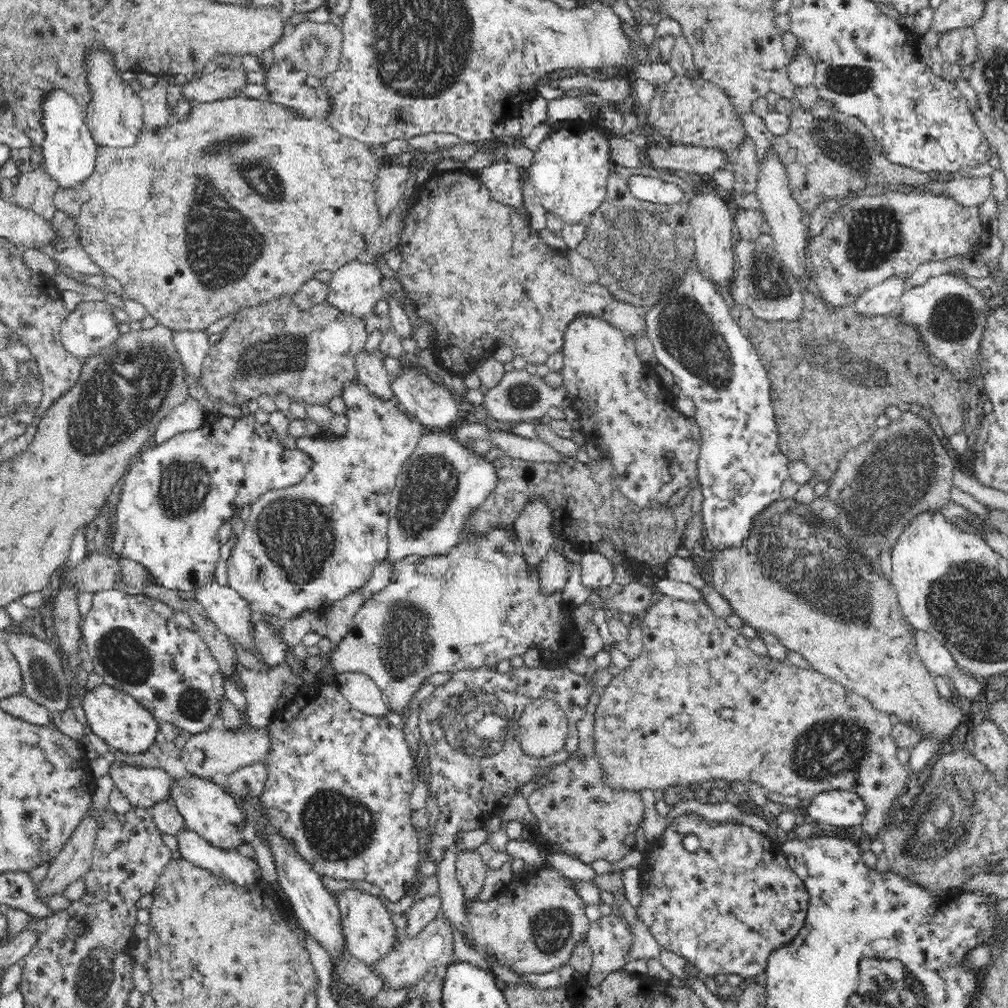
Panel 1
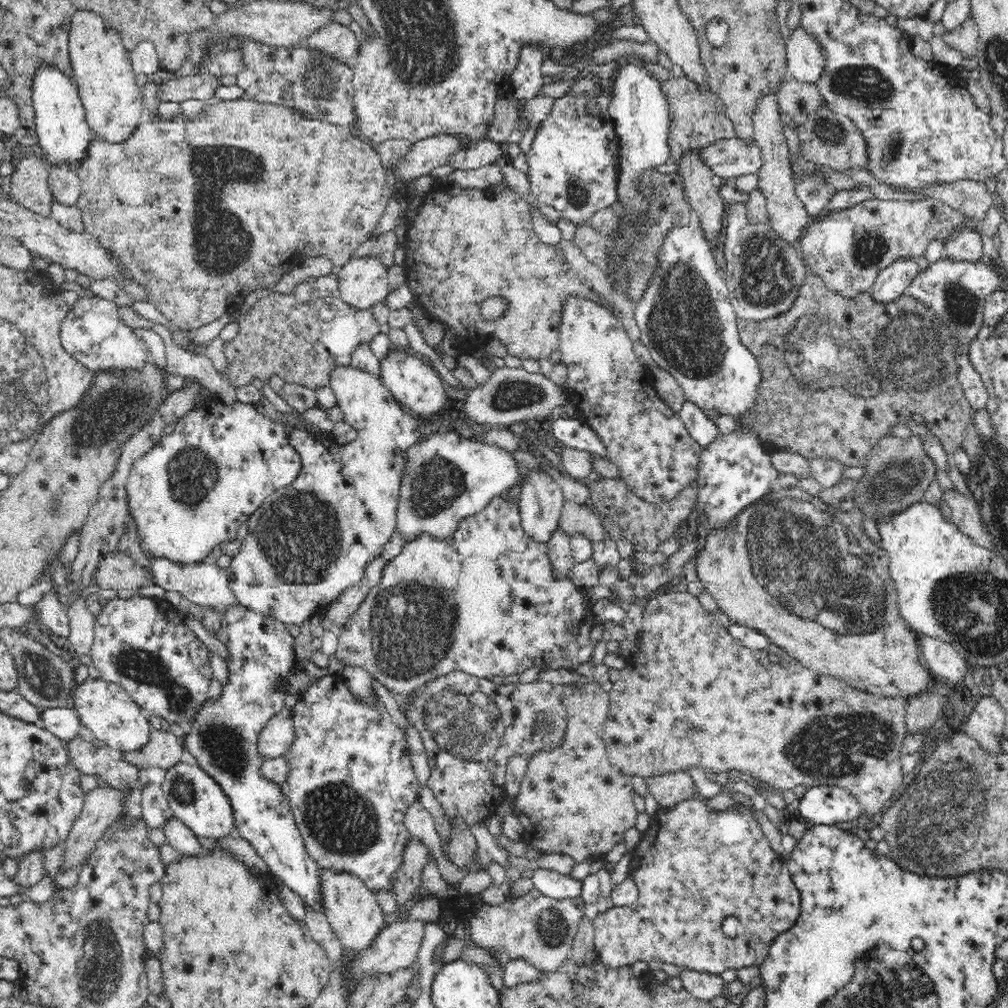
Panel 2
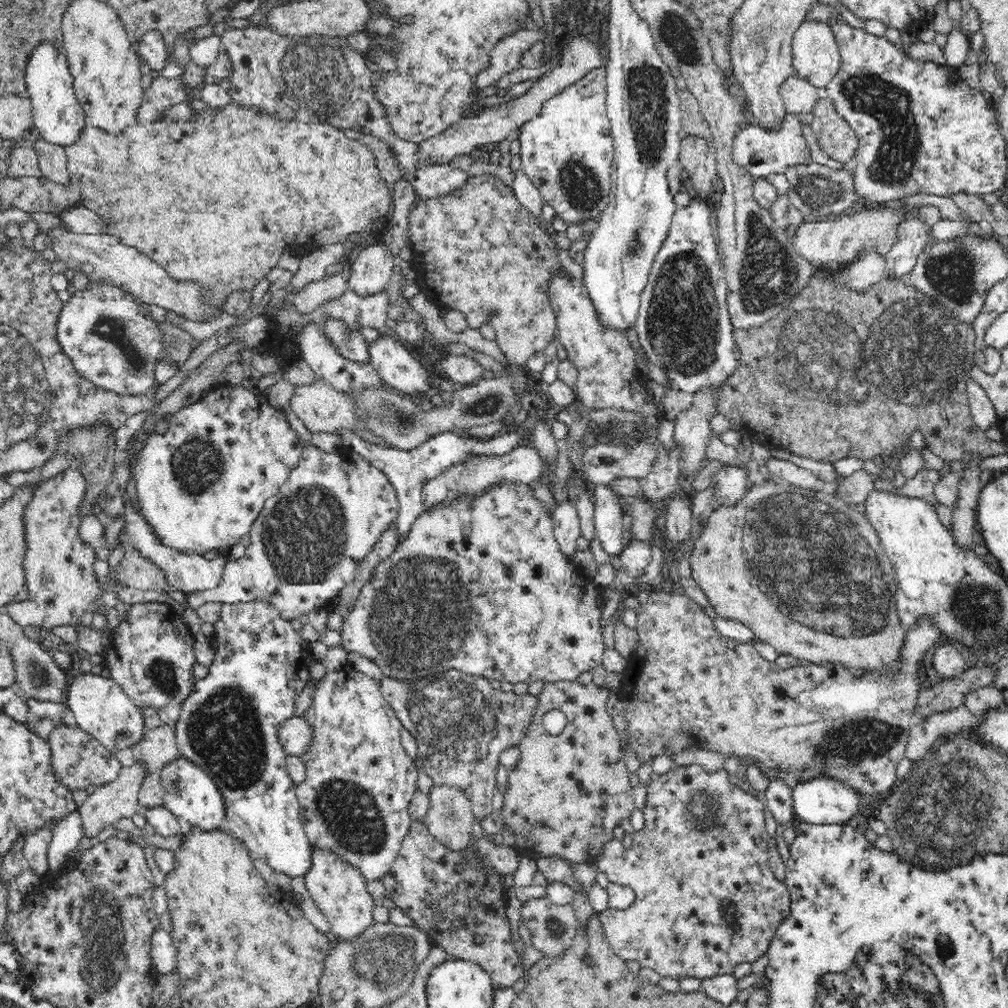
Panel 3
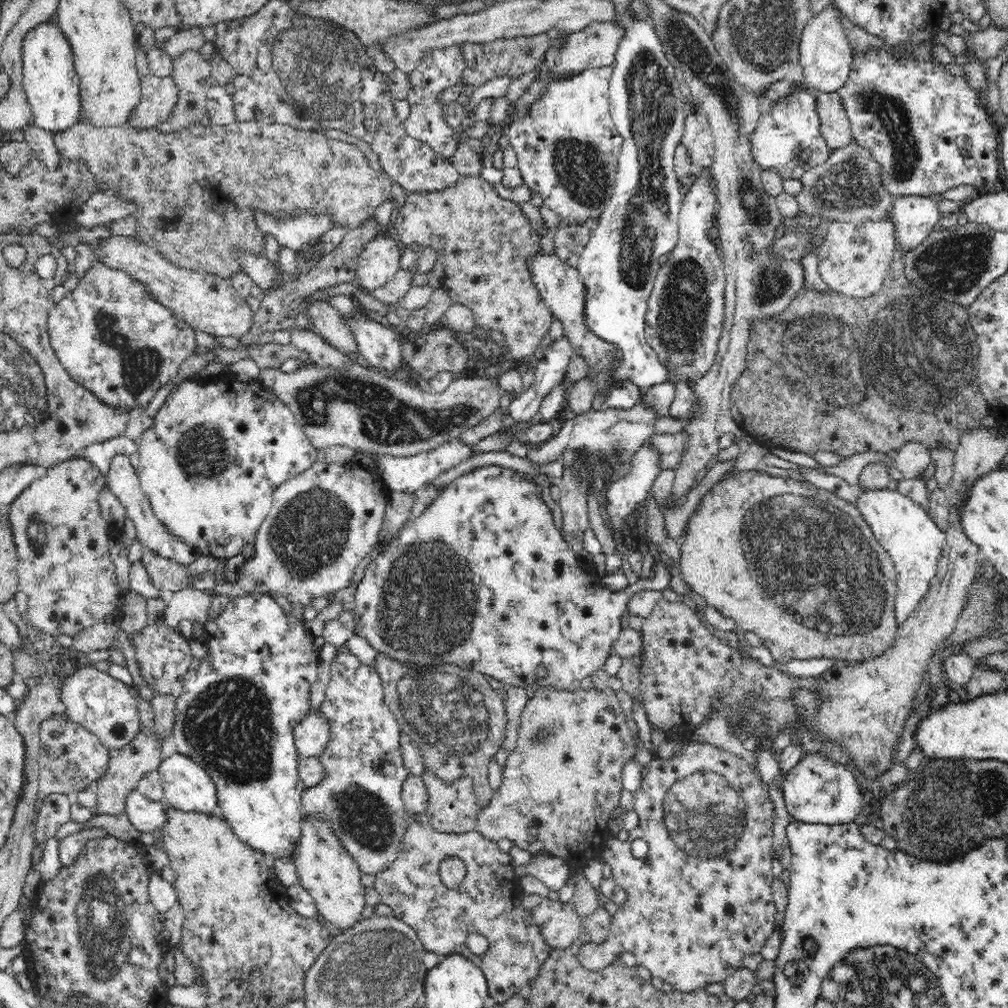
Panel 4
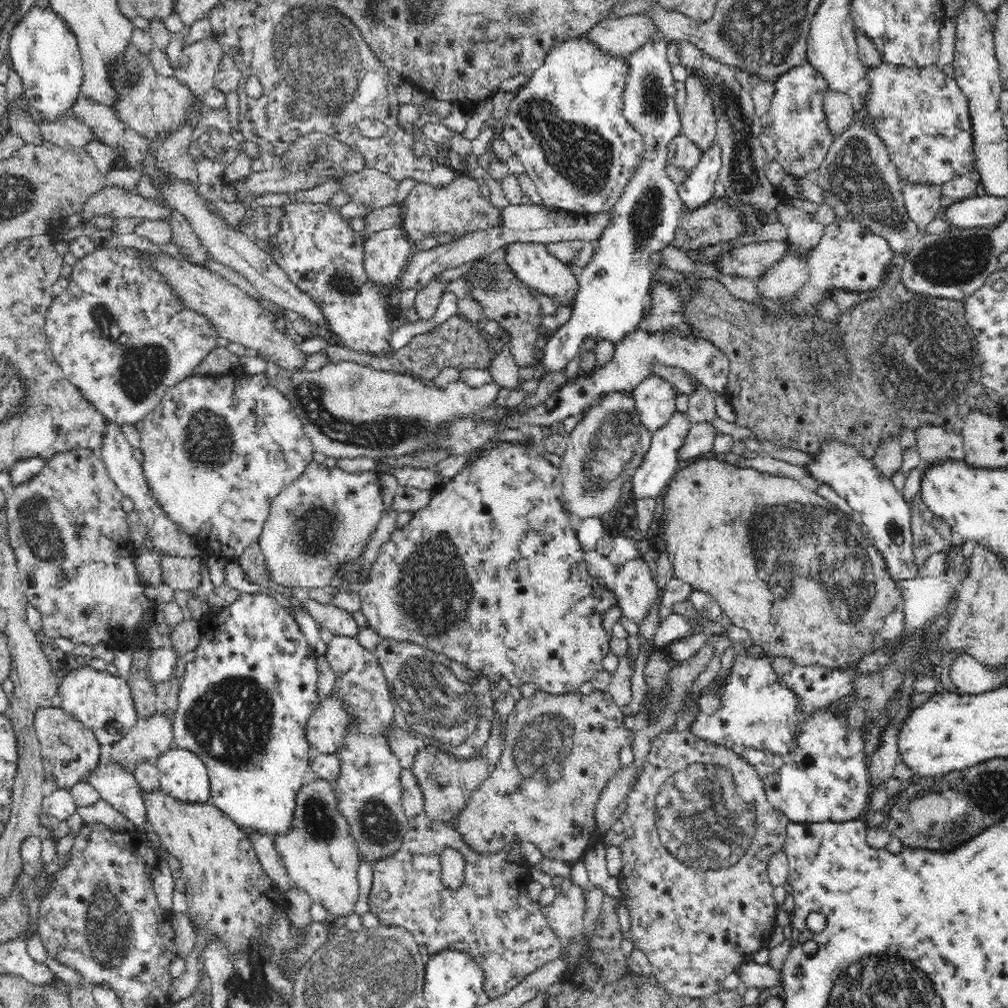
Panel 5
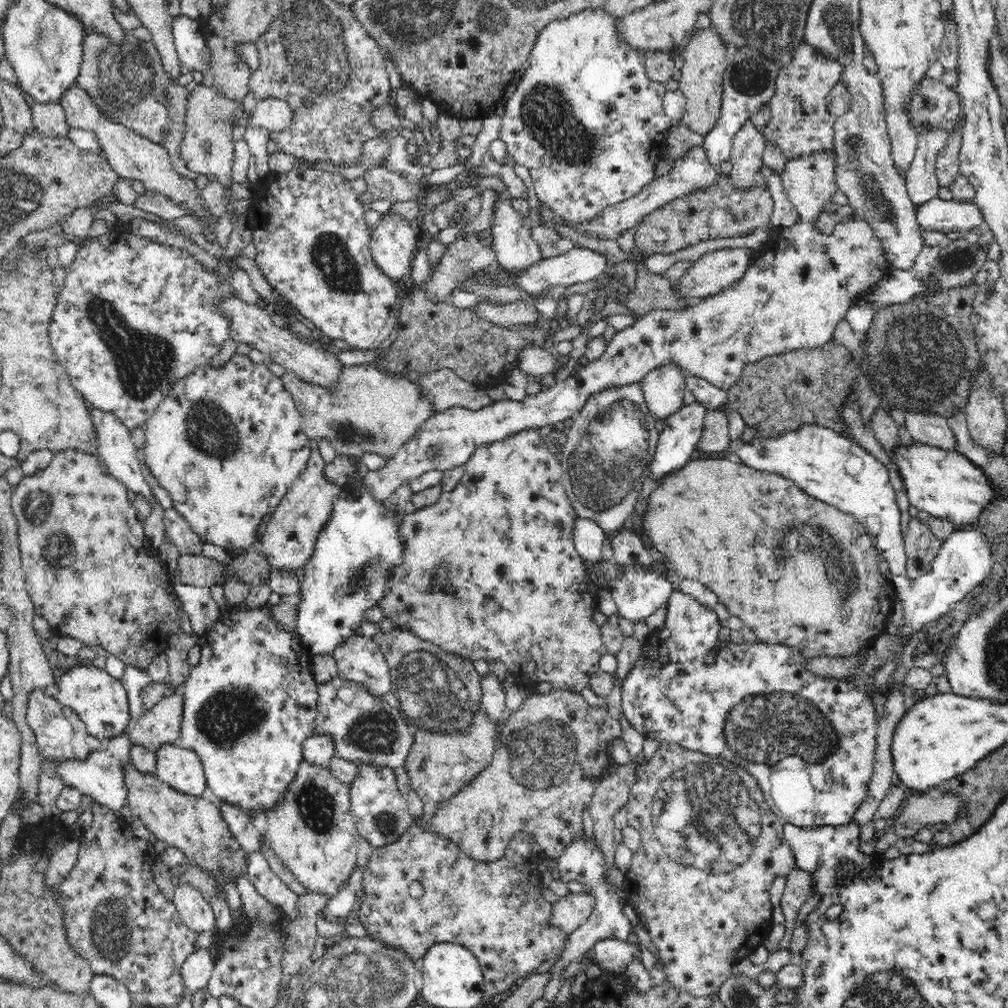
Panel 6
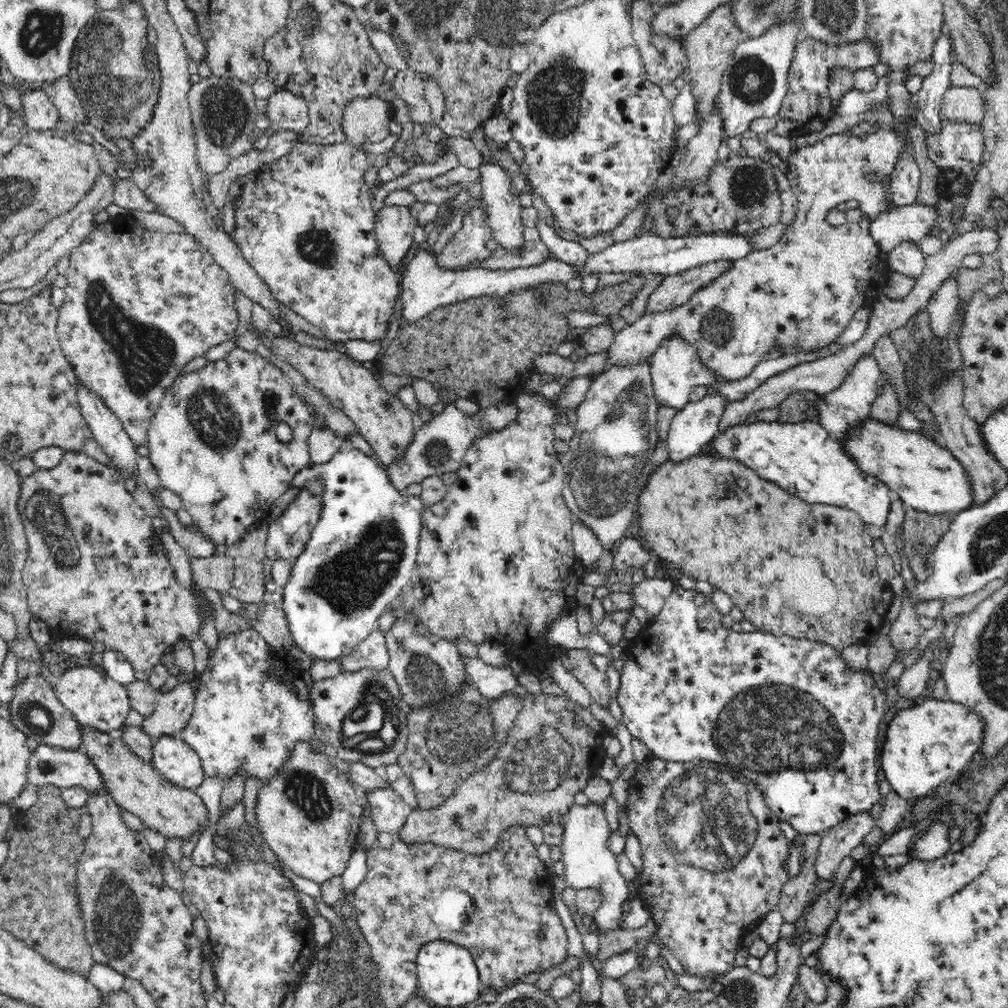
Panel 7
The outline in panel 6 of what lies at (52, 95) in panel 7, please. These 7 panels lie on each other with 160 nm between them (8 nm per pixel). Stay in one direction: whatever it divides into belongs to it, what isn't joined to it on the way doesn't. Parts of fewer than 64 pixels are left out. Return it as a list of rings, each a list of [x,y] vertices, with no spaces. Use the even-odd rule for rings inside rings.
[[[77,85],[64,93],[60,103],[65,108],[67,121],[72,128],[92,132],[96,136],[104,149],[104,158],[114,173],[122,179],[140,180],[147,192],[168,198],[175,206],[182,208],[184,214],[200,220],[202,229],[206,225],[216,236],[216,216],[206,205],[204,190],[200,190],[191,179],[173,170],[170,156],[164,146],[151,142],[123,123],[112,120],[91,94]]]

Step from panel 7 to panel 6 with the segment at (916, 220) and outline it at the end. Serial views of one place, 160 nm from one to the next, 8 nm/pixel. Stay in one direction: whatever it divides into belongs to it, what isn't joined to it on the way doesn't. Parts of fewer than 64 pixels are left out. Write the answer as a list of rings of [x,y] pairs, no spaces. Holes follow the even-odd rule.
[[[973,200],[931,201],[917,210],[917,221],[922,229],[949,231],[962,231],[971,234],[974,228],[984,224],[985,218],[982,209]]]

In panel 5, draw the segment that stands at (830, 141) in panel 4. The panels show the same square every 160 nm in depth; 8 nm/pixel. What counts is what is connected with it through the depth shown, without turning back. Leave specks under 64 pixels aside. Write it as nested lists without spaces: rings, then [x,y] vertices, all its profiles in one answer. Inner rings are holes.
[[[827,90],[823,98],[823,109],[828,131],[834,138],[840,138],[852,128],[855,108],[846,93]]]

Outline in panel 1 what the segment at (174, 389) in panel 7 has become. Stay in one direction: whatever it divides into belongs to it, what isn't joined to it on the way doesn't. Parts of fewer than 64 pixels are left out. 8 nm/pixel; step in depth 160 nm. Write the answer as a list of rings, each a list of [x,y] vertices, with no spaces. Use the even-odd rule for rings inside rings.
[[[246,413],[240,419],[233,419],[232,417],[221,417],[216,419],[210,425],[200,428],[200,430],[193,430],[190,432],[183,432],[177,434],[168,440],[165,440],[160,445],[155,445],[153,448],[144,450],[131,463],[126,471],[126,474],[120,480],[117,492],[113,497],[112,517],[110,518],[110,550],[114,554],[114,558],[132,560],[148,571],[148,575],[158,583],[158,585],[175,590],[178,592],[188,592],[188,590],[202,589],[203,586],[211,584],[216,580],[215,572],[218,562],[220,562],[220,538],[218,537],[218,529],[220,526],[233,515],[235,509],[240,510],[245,504],[253,503],[261,494],[268,492],[268,490],[276,490],[284,487],[294,486],[299,483],[304,475],[310,470],[311,460],[306,453],[298,449],[284,449],[278,442],[276,431],[270,424],[257,423],[252,414]]]

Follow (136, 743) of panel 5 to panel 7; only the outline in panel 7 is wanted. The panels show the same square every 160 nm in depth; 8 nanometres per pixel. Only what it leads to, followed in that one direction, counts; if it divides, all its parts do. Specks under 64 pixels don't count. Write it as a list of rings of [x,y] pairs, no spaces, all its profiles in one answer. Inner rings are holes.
[[[183,678],[178,686],[160,694],[155,710],[141,725],[144,732],[154,740],[162,736],[179,737],[193,713],[194,690],[196,686],[192,678]]]

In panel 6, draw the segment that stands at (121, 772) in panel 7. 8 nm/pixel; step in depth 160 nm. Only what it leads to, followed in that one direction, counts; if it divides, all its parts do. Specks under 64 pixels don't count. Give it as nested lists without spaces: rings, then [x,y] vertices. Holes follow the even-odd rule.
[[[131,764],[128,765],[125,777],[129,786],[128,805],[132,814],[137,816],[156,838],[163,840],[172,848],[178,848],[184,854],[186,862],[190,862],[191,866],[198,866],[204,874],[208,874],[214,880],[214,884],[220,892],[224,892],[226,882],[232,882],[240,890],[239,880],[244,877],[249,880],[250,855],[232,834],[231,827],[224,818],[221,807],[212,802],[207,802],[202,797],[189,797],[178,793],[160,781],[157,776],[138,773]]]

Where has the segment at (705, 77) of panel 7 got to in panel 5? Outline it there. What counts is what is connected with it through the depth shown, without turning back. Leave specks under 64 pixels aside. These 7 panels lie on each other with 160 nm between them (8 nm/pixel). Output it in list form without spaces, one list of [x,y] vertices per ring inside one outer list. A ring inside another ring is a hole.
[[[689,75],[685,81],[687,99],[681,113],[681,135],[688,138],[692,145],[704,156],[710,148],[716,146],[716,119],[712,115],[712,101],[704,85]]]

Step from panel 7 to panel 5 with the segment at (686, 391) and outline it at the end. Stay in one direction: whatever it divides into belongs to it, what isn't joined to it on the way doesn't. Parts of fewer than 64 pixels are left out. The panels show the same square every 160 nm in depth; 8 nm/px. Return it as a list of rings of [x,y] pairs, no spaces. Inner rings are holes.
[[[648,375],[635,386],[631,396],[640,425],[647,433],[656,432],[677,413],[672,385],[654,375]]]

